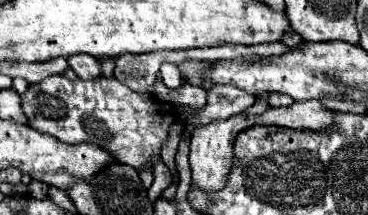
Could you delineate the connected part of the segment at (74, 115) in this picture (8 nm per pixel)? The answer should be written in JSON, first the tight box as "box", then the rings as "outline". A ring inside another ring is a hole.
{"box":[21,75,173,169],"outline":[[[53,75],[53,77],[47,77],[47,79],[43,79],[41,83],[33,83],[33,85],[29,85],[27,87],[27,91],[21,95],[21,107],[23,107],[23,111],[25,111],[25,115],[27,115],[27,119],[29,119],[29,125],[33,127],[33,129],[37,129],[39,133],[49,133],[49,135],[53,135],[53,137],[57,137],[57,139],[61,139],[63,143],[95,143],[95,145],[99,145],[101,149],[105,149],[113,159],[117,159],[119,163],[125,163],[125,165],[131,165],[131,167],[135,167],[135,169],[143,169],[143,167],[153,167],[157,161],[161,161],[161,147],[163,147],[163,143],[169,139],[169,131],[171,131],[171,125],[173,125],[173,117],[169,117],[167,119],[167,115],[165,113],[161,113],[161,111],[151,111],[149,113],[149,101],[157,101],[157,99],[153,99],[153,95],[151,93],[137,93],[137,91],[133,91],[133,89],[129,89],[127,85],[123,85],[123,83],[119,83],[117,79],[107,79],[107,77],[101,77],[99,81],[83,81],[83,79],[67,79],[67,77],[63,77],[63,75]]]}

